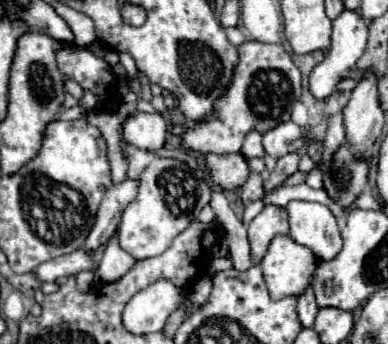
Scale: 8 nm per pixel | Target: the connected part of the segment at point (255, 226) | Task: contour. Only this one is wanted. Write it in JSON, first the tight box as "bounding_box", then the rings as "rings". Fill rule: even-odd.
{"bounding_box":[248,206,288,264],"rings":[[[264,206],[262,212],[248,224],[252,264],[260,264],[270,240],[276,234],[288,234],[288,214],[280,206]]]}

